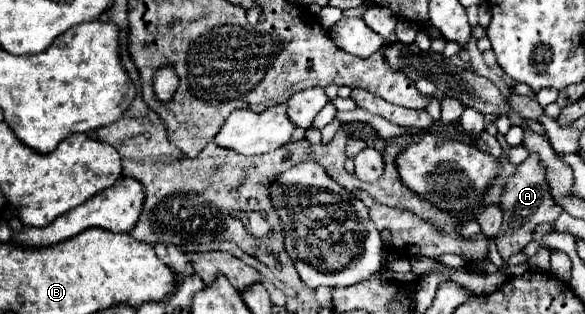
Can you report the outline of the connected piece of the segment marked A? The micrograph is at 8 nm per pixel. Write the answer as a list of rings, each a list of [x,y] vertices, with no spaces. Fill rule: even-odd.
[[[528,156],[520,166],[516,166],[516,172],[510,178],[510,182],[502,194],[500,208],[504,212],[504,224],[496,236],[496,246],[498,246],[502,260],[508,262],[510,256],[518,254],[532,240],[530,234],[536,224],[556,220],[562,214],[556,200],[552,200],[552,196],[548,196],[548,182],[544,180],[544,166],[540,164],[540,160],[536,160],[536,156]]]

